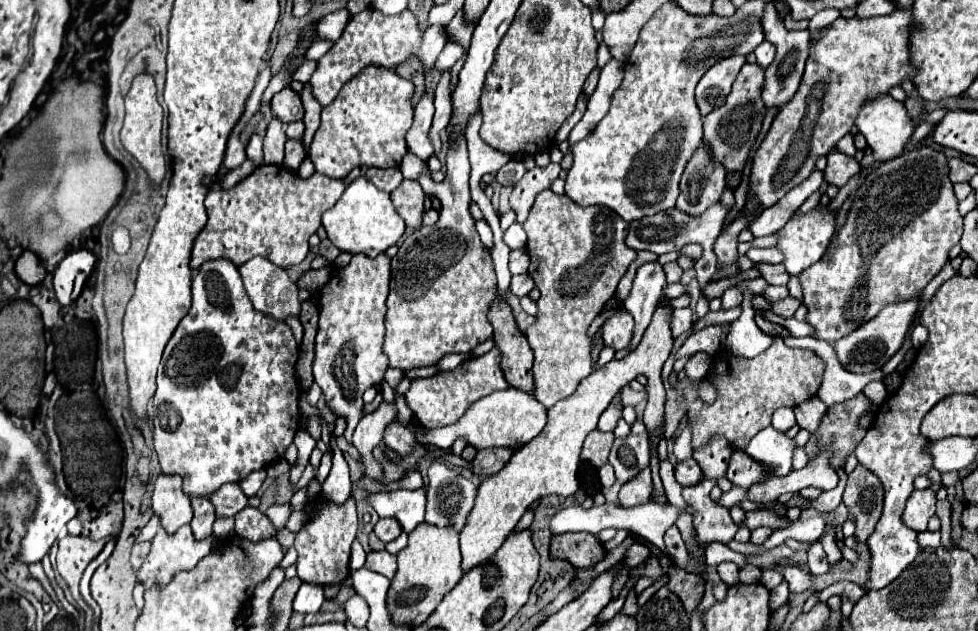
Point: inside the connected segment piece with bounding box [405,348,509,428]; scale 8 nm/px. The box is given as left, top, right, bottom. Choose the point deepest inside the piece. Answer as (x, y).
(441, 400)

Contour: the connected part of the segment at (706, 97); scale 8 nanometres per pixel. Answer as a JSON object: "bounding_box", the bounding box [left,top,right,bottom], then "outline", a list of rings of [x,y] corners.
{"bounding_box":[695,56,745,116],"outline":[[[729,56],[717,62],[715,66],[711,66],[703,74],[703,78],[697,84],[697,92],[695,92],[701,116],[707,116],[709,112],[713,112],[715,100],[717,100],[717,106],[725,104],[725,98],[731,92],[733,80],[743,64],[745,64],[745,56]]]}

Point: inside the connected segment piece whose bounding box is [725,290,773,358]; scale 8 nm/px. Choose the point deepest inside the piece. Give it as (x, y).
(744, 338)

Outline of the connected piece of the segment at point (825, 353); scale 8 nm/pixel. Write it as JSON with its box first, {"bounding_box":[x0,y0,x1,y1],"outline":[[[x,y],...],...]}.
{"bounding_box":[783,337,883,406],"outline":[[[783,337],[783,340],[789,347],[813,350],[817,356],[821,356],[825,360],[825,376],[823,376],[817,397],[823,400],[827,406],[845,402],[845,400],[853,398],[857,392],[861,392],[867,386],[867,382],[883,378],[881,370],[875,370],[869,374],[853,374],[853,372],[845,370],[833,352],[833,346],[825,340],[794,337]]]}

